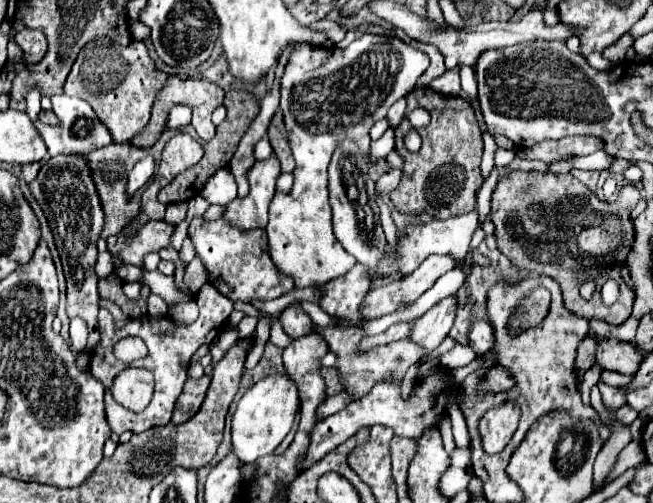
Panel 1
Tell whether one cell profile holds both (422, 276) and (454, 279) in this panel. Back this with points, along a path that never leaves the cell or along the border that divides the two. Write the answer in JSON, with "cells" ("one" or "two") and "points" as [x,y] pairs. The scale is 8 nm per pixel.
{"cells":"two","points":[[406,307],[412,305],[436,283],[436,280],[439,280],[446,272],[454,268]]}

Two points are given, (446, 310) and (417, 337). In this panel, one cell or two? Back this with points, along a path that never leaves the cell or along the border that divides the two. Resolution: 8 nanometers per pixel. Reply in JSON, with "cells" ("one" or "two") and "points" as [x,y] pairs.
{"cells":"one","points":[[436,326]]}

